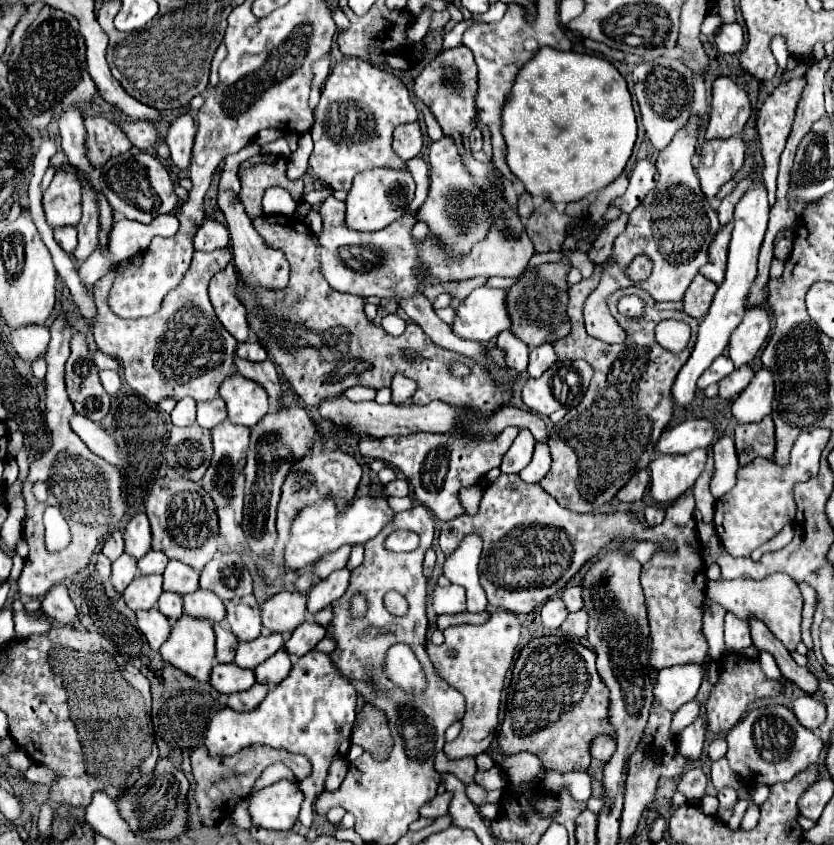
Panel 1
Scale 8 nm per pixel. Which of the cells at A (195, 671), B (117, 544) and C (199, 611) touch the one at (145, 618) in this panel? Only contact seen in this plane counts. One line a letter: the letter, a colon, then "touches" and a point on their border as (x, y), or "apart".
A: touches (167, 637)
B: apart
C: apart

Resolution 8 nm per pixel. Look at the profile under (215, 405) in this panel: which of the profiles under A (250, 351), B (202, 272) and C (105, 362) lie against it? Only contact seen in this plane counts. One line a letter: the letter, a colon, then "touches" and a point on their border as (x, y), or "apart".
A: apart
B: touches (208, 400)
C: apart

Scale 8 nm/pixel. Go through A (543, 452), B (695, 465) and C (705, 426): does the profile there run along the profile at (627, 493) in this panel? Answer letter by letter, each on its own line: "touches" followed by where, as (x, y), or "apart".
A: apart
B: touches (649, 478)
C: apart

